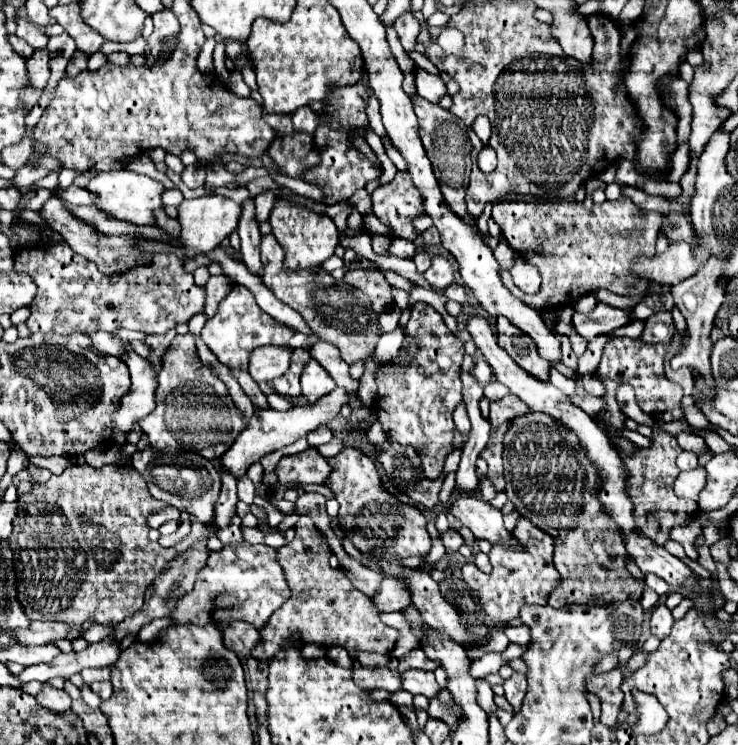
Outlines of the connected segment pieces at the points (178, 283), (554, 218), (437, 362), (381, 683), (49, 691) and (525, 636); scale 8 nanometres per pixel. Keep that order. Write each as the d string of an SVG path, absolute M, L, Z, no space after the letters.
M65 241L51 247L55 251L47 251L47 243L37 243L33 251L15 255L15 269L27 273L37 283L37 295L27 319L31 333L53 331L69 335L81 331L91 335L95 331L115 333L119 329L131 329L143 335L165 333L177 323L187 323L191 315L201 313L205 307L205 291L193 283L191 273L183 271L183 261L177 255L153 253L149 265L103 275L93 261L85 261L85 257L69 251Z
M621 195L617 201L605 201L601 205L595 205L593 211L587 211L585 207L579 207L571 201L539 201L539 203L527 203L527 201L501 201L493 205L493 219L501 227L505 241L531 265L535 265L543 277L541 289L535 295L527 295L521 289L513 285L513 281L503 281L509 291L513 291L521 301L541 309L559 309L565 305L575 303L581 295L597 289L609 289L613 293L625 295L625 297L639 297L649 281L643 281L631 273L633 261L637 257L653 257L655 255L655 241L659 235L659 213L645 213L641 207L637 207L627 195Z
M415 303L407 321L407 337L419 337L419 357L403 373L377 373L377 421L391 441L417 449L427 479L437 479L445 457L453 451L453 411L461 397L463 343L447 329L443 317L427 303Z
M359 667L359 669L353 669L353 681L365 691L385 689L389 693L395 693L395 691L403 689L399 671L391 671L391 669L365 669L365 667Z
M49 683L43 685L41 693L35 695L37 703L45 709L51 709L55 713L65 713L67 709L71 709L71 697L65 693L65 691L59 691L59 689L53 689Z
M522 624L518 627L506 627L505 633L509 633L509 641L519 645L528 645L531 641L531 632L527 625Z

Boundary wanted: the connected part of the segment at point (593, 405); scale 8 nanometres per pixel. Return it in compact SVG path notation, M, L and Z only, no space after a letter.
M582 376L577 379L577 395L570 399L574 405L582 408L586 413L589 413L589 415L593 416L595 413L601 411L601 409L605 409L607 405L602 398L591 396L585 391L582 379Z

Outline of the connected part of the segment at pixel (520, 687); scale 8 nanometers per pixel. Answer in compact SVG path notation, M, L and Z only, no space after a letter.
M515 671L515 673L503 683L503 687L505 687L505 697L507 697L507 701L513 705L515 713L517 713L517 711L519 711L519 705L521 705L521 701L523 701L525 689L527 689L525 673L517 673L517 671Z

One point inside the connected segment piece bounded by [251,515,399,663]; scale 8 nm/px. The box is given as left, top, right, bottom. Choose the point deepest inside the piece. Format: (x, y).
(324, 608)

